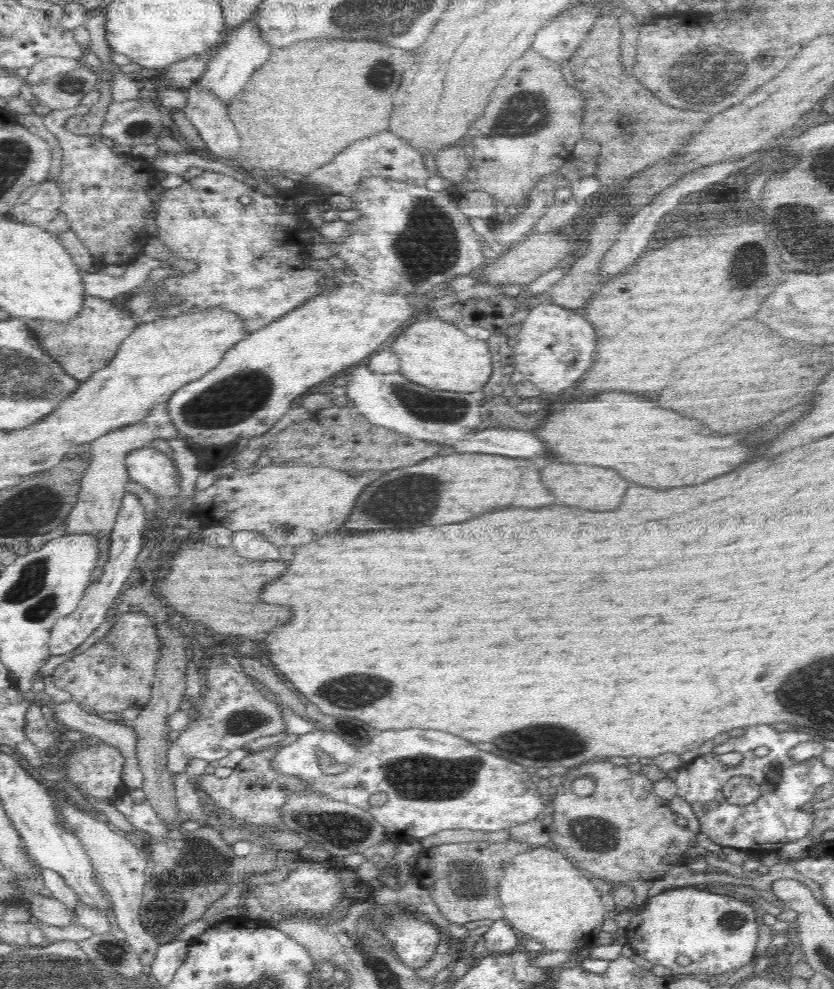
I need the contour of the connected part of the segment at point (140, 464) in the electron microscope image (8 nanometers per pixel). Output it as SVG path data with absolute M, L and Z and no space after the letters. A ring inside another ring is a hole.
M155 447L131 450L125 465L132 481L142 484L154 496L177 500L181 495L180 476L174 462Z

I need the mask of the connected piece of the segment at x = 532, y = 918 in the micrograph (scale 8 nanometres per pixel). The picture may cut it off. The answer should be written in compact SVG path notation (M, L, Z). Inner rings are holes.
M552 843L534 847L534 850L512 858L512 864L506 868L506 874L500 882L500 900L504 904L503 920L518 928L529 940L534 940L552 951L579 951L589 948L590 934L601 927L608 915L600 902L600 892L588 880L593 878L590 871L578 870L576 882L574 864L570 864L558 850L554 850L555 847L556 844Z

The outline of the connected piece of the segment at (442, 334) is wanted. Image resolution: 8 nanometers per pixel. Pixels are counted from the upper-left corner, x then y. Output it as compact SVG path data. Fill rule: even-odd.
M418 317L389 346L399 358L399 372L428 388L479 394L492 374L492 359L486 342L466 336L454 324L439 318Z

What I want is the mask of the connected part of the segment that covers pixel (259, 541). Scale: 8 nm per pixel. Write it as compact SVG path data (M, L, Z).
M255 530L233 532L230 545L244 558L280 560L280 550Z

